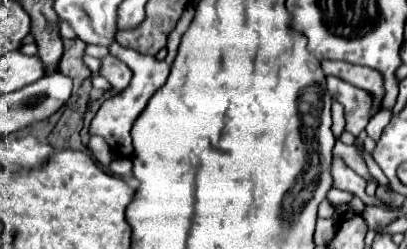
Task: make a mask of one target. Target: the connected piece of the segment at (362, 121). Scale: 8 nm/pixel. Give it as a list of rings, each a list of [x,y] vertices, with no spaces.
[[[327,76],[327,90],[331,92],[333,100],[341,102],[345,108],[345,130],[353,136],[359,136],[361,130],[365,130],[369,122],[369,110],[371,110],[371,98],[367,98],[365,90],[359,90],[339,78]]]

